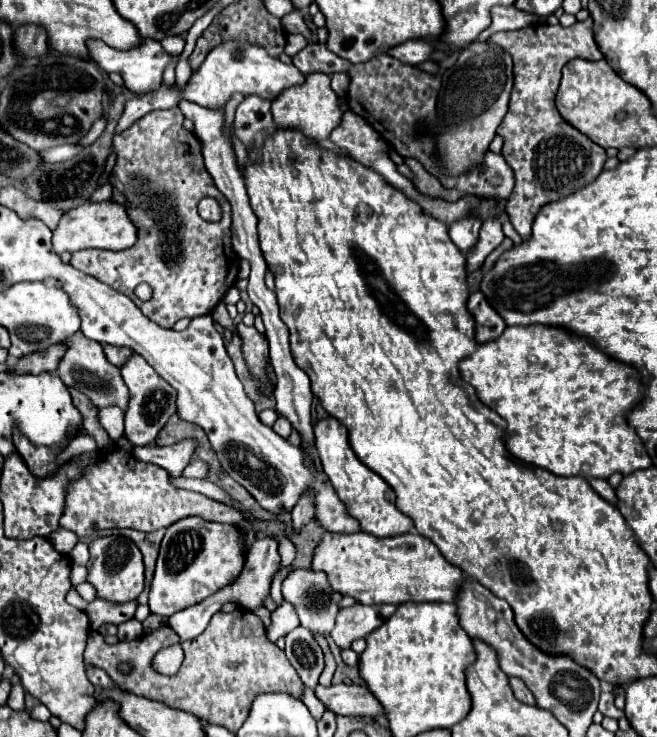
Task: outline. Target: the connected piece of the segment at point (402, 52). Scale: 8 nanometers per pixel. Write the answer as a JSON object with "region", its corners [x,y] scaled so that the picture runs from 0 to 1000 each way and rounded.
{"region":[[[621,54],[618,60],[606,60],[603,65],[594,65],[591,73],[606,79],[615,87],[639,87],[645,84],[661,68],[661,60],[648,57],[648,54]]]}

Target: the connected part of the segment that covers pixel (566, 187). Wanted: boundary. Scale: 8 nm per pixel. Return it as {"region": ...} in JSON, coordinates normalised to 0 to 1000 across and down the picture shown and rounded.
{"region":[[[898,24],[877,30],[868,38],[852,33],[813,33],[782,43],[758,43],[746,57],[761,60],[782,79],[779,136],[773,155],[758,174],[758,182],[767,187],[764,212],[785,242],[779,263],[767,271],[767,285],[785,315],[795,323],[807,323],[819,282],[898,250],[919,228],[922,204],[852,160],[843,141],[855,90],[877,76],[889,81],[916,81],[916,71],[904,57]]]}

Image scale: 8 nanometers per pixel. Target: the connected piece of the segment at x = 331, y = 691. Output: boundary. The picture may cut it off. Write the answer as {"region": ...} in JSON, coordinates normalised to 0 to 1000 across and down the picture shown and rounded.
{"region":[[[484,928],[478,942],[508,969],[560,972],[560,974],[584,969],[584,963],[578,961],[578,953],[572,953],[572,947],[554,931],[505,928],[496,934]]]}

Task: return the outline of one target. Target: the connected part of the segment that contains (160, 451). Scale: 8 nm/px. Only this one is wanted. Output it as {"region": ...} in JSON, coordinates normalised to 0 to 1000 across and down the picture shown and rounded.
{"region":[[[292,594],[277,597],[265,605],[219,605],[219,608],[204,608],[204,619],[219,627],[234,627],[247,632],[262,649],[274,649],[277,638],[286,632],[292,613],[298,608],[298,600]]]}

